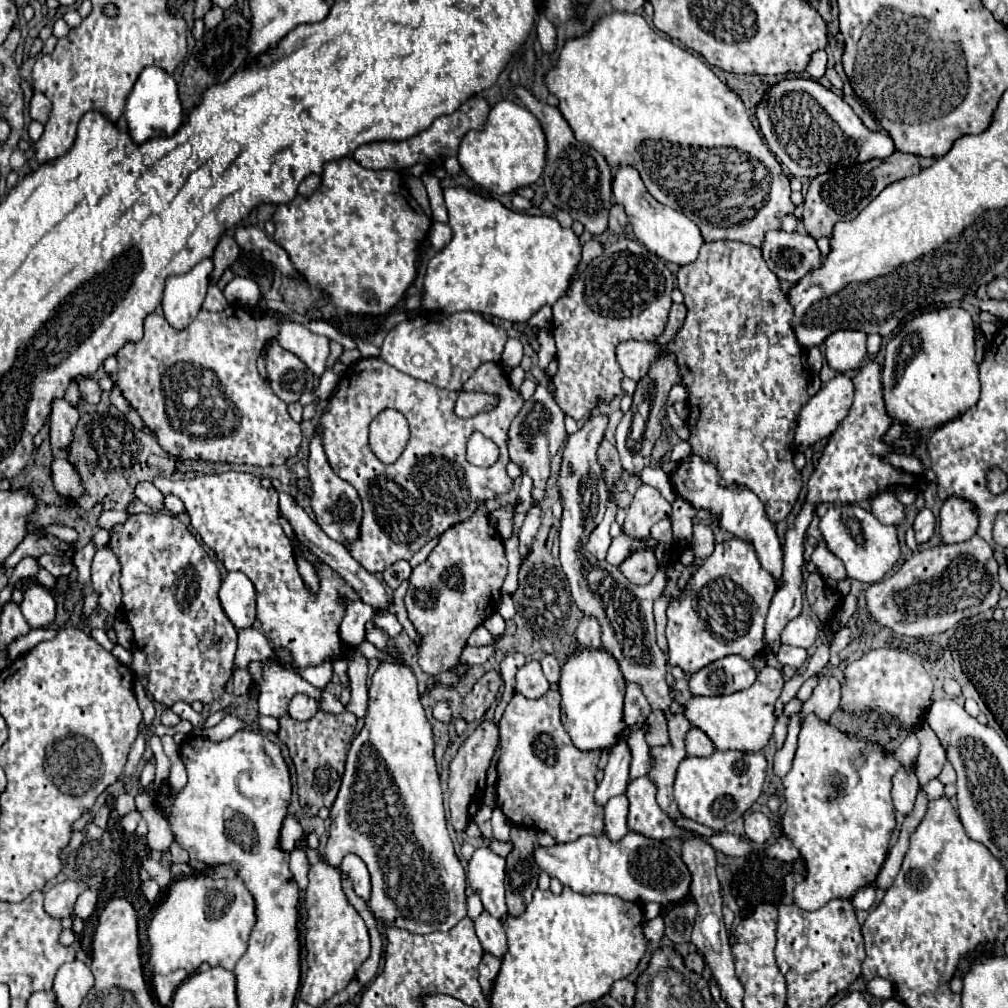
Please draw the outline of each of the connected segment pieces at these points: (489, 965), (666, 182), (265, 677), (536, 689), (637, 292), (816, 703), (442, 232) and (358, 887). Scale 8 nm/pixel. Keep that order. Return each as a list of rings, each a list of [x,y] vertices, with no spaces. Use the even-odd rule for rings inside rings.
[[[485,953],[483,955],[481,965],[479,965],[479,983],[481,983],[483,991],[485,991],[485,997],[491,995],[493,979],[499,973],[499,967],[501,967],[501,961],[495,955],[491,955],[491,953]]]
[[[617,11],[613,15],[603,17],[593,27],[593,31],[587,33],[585,37],[567,41],[565,47],[561,49],[561,53],[559,53],[557,67],[553,67],[547,73],[547,87],[549,87],[551,93],[559,95],[559,109],[561,109],[563,117],[567,119],[567,123],[571,125],[571,129],[575,131],[575,137],[581,143],[587,143],[589,147],[595,147],[607,159],[607,163],[611,165],[611,169],[619,169],[623,165],[633,165],[641,173],[641,179],[645,181],[649,193],[659,203],[663,203],[663,205],[667,205],[671,209],[683,213],[685,217],[689,217],[701,229],[701,235],[703,235],[703,239],[707,243],[709,241],[727,239],[727,241],[743,241],[743,243],[749,243],[753,247],[761,247],[765,233],[771,231],[771,229],[779,229],[781,227],[781,219],[787,213],[793,213],[795,211],[795,205],[793,205],[793,201],[789,197],[791,195],[789,177],[783,173],[783,169],[777,163],[775,155],[769,151],[769,147],[765,145],[765,141],[761,139],[761,135],[757,133],[757,129],[753,127],[753,123],[751,123],[751,119],[747,115],[747,109],[745,109],[743,101],[739,99],[739,95],[731,87],[727,87],[727,83],[723,83],[699,57],[695,57],[693,53],[685,51],[681,45],[675,45],[671,39],[661,37],[659,33],[655,33],[647,25],[647,21],[643,19],[643,15]]]
[[[251,661],[247,665],[249,675],[259,685],[259,713],[271,717],[285,717],[287,705],[293,695],[305,693],[317,703],[321,701],[321,689],[307,683],[293,669],[283,669],[281,665],[265,665],[261,661]]]
[[[529,661],[517,671],[515,691],[525,695],[527,699],[539,699],[549,691],[549,683],[541,671],[539,661]]]
[[[617,239],[593,259],[579,279],[571,285],[569,295],[553,305],[553,335],[557,343],[559,369],[553,375],[559,407],[573,419],[591,415],[597,399],[613,399],[621,391],[623,371],[615,359],[615,345],[637,339],[653,341],[663,333],[667,311],[671,307],[673,275],[665,261],[647,251],[639,241]],[[627,315],[627,317],[609,317]]]
[[[821,677],[821,683],[815,687],[811,699],[801,709],[801,719],[807,711],[815,711],[821,719],[831,719],[833,711],[837,709],[841,699],[841,681],[835,677]]]
[[[433,223],[429,241],[431,241],[431,247],[445,247],[451,241],[451,227],[443,223]]]
[[[345,855],[341,865],[339,865],[341,871],[345,871],[349,875],[349,881],[353,883],[353,889],[355,893],[361,897],[361,899],[369,899],[371,895],[371,883],[369,883],[369,871],[365,867],[365,863],[361,861],[359,855]]]

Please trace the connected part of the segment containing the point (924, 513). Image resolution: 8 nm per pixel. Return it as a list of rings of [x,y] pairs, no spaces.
[[[921,509],[917,513],[917,517],[915,517],[913,529],[915,529],[917,543],[929,541],[933,537],[933,533],[935,533],[935,517],[933,517],[933,513],[929,509]]]

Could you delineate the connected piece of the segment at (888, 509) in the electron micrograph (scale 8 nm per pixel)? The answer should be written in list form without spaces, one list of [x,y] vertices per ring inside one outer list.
[[[883,493],[879,497],[875,497],[871,501],[873,505],[873,515],[885,523],[885,525],[903,525],[903,521],[907,519],[907,511],[905,511],[905,505],[893,495],[893,493]]]

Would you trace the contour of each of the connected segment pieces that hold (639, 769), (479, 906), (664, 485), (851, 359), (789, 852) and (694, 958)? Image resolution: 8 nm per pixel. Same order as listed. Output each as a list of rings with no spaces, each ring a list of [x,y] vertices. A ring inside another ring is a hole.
[[[633,725],[631,733],[627,737],[627,747],[631,751],[631,765],[629,765],[629,783],[637,779],[639,775],[645,775],[651,765],[651,747],[645,741],[645,725]]]
[[[471,893],[471,895],[467,897],[467,911],[469,911],[471,919],[477,919],[479,913],[483,911],[483,903],[481,903],[481,899],[479,899],[475,893]]]
[[[643,467],[641,473],[637,475],[637,479],[639,479],[641,483],[647,483],[647,485],[657,487],[669,501],[675,499],[673,489],[671,489],[671,481],[669,481],[669,477],[663,473],[661,467]]]
[[[835,331],[829,335],[825,339],[825,355],[829,367],[839,373],[859,369],[867,357],[865,339],[867,335],[861,331]]]
[[[781,835],[775,841],[775,845],[771,845],[767,851],[763,851],[763,855],[769,855],[769,857],[779,859],[779,861],[795,861],[799,857],[799,851],[785,835]]]
[[[691,953],[685,957],[685,963],[687,963],[687,969],[695,971],[695,973],[703,973],[705,969],[705,959],[701,953]]]

